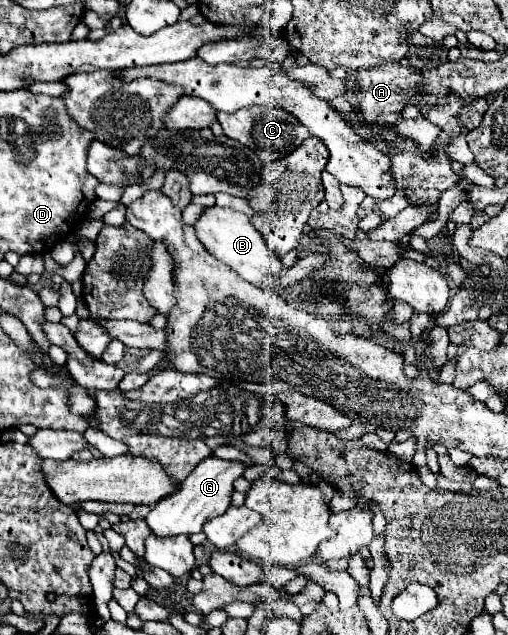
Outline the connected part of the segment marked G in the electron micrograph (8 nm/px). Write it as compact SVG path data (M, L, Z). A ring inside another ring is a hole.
M205 458L195 470L173 490L167 498L161 498L149 516L145 518L151 526L153 534L159 538L179 536L179 534L193 534L201 532L203 524L213 518L215 514L223 514L227 506L231 504L231 492L233 492L233 480L239 478L245 470L245 464L221 460L221 458Z

